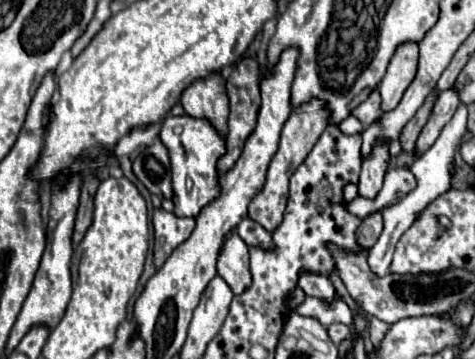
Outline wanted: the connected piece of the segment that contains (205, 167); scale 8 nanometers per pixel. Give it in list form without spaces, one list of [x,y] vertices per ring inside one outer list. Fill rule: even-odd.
[[[167,116],[163,120],[161,128],[161,142],[169,150],[171,158],[171,174],[173,174],[173,204],[177,216],[191,216],[195,218],[205,204],[209,204],[213,198],[219,196],[219,174],[217,174],[217,158],[223,156],[225,150],[225,138],[211,126],[205,118],[191,118],[191,116]],[[187,180],[191,180],[192,186],[187,186]]]

